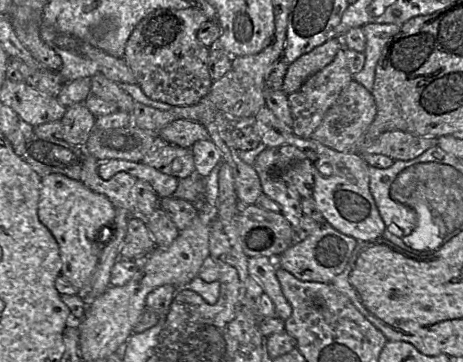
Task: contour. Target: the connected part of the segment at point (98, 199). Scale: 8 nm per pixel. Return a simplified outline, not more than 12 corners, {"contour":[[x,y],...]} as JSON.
{"contour":[[58,173],[42,178],[39,220],[61,276],[81,293],[117,209]]}

